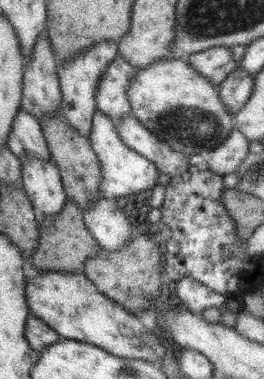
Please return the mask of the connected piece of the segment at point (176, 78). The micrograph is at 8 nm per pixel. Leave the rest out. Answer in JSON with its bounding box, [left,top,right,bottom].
[125,57,234,157]

